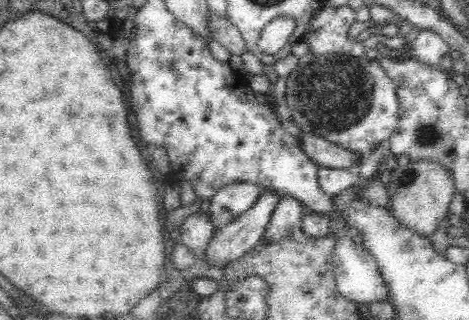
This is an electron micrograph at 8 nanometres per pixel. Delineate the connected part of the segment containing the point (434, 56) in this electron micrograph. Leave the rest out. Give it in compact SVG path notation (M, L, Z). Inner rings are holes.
M421 29L414 42L408 47L408 55L412 55L421 64L439 68L441 58L450 49L450 46L438 34Z

